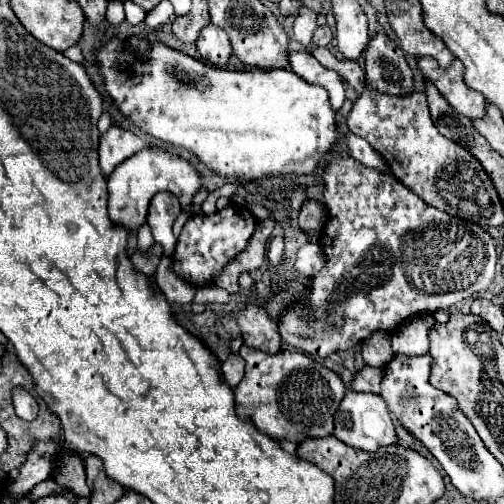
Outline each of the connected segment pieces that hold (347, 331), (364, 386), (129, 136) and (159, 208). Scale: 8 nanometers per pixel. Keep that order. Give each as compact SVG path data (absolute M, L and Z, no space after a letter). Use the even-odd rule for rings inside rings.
M352 157L334 159L322 177L324 201L330 213L330 221L320 233L326 265L312 277L310 297L302 299L302 305L294 305L284 313L280 335L286 345L316 359L324 359L334 351L354 347L374 331L394 331L400 321L410 315L448 309L490 287L496 273L498 253L494 239L478 223L452 217L426 205L394 177L368 169Z
M362 367L362 369L354 375L354 379L352 379L352 389L354 389L354 391L380 393L380 381L382 381L382 369Z
M112 125L110 131L100 137L100 147L98 147L98 159L100 159L100 169L104 171L104 177L110 177L116 165L126 161L134 153L142 151L144 147L148 145L142 139L138 139L132 131Z
M156 195L148 209L148 225L152 229L154 241L164 247L164 253L168 257L174 253L176 245L176 237L172 235L172 223L176 221L178 213L180 205L178 201L174 201L174 195Z

